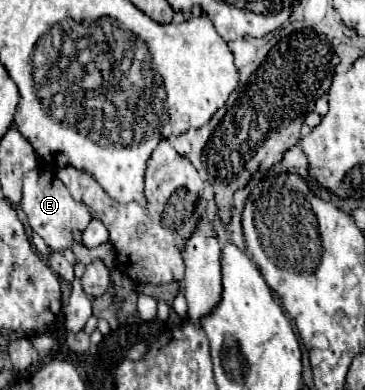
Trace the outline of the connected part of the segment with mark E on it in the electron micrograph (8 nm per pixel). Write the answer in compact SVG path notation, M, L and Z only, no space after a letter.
M41 167L29 171L29 175L25 175L25 179L23 179L21 209L25 211L33 233L37 233L51 251L59 251L59 253L71 249L71 245L75 241L73 231L83 233L85 227L89 225L89 221L93 219L89 207L85 207L83 203L77 203L51 169L41 169Z

